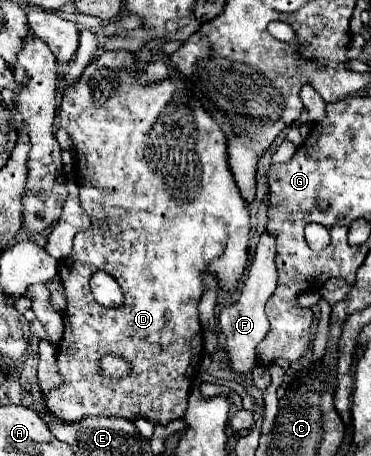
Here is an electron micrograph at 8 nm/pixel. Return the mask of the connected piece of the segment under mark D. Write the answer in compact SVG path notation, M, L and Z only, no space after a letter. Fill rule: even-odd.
M106 51L106 53L102 53L84 69L80 79L64 91L62 105L58 111L58 125L62 129L66 129L74 141L74 147L72 147L74 169L76 169L76 177L82 185L80 187L80 203L82 203L82 209L86 211L86 215L92 219L92 225L74 237L74 247L70 251L70 257L66 257L58 263L58 277L62 281L64 297L66 297L66 313L64 313L66 331L64 331L64 341L58 347L56 363L58 363L58 371L60 371L64 381L58 389L44 393L44 401L46 401L46 411L52 413L54 417L66 421L66 423L82 421L84 417L90 417L90 415L108 415L108 417L126 417L126 419L144 417L144 419L158 423L158 425L166 425L174 419L180 419L182 413L186 411L186 401L188 401L190 389L198 377L198 369L200 369L198 363L204 355L204 347L202 347L204 339L202 339L200 321L198 321L198 301L204 293L202 275L210 273L216 281L222 281L222 289L226 293L232 293L238 287L238 281L244 275L244 269L248 263L248 239L250 239L248 205L246 205L246 201L242 201L240 191L234 187L234 183L222 183L222 181L234 181L230 167L228 167L228 161L226 161L226 135L220 131L216 121L202 107L188 107L190 93L182 91L180 79L164 79L156 85L142 85L142 81L132 71L128 71L130 65L134 65L134 53L130 53L130 51ZM96 271L106 271L108 275L112 275L118 281L118 285L122 287L122 293L124 293L122 307L108 309L108 307L102 307L100 303L94 301L94 297L90 295L90 283L88 281L90 281L92 273L96 273ZM106 353L126 357L132 363L134 373L126 379L120 379L120 381L100 377L98 369L94 365Z

